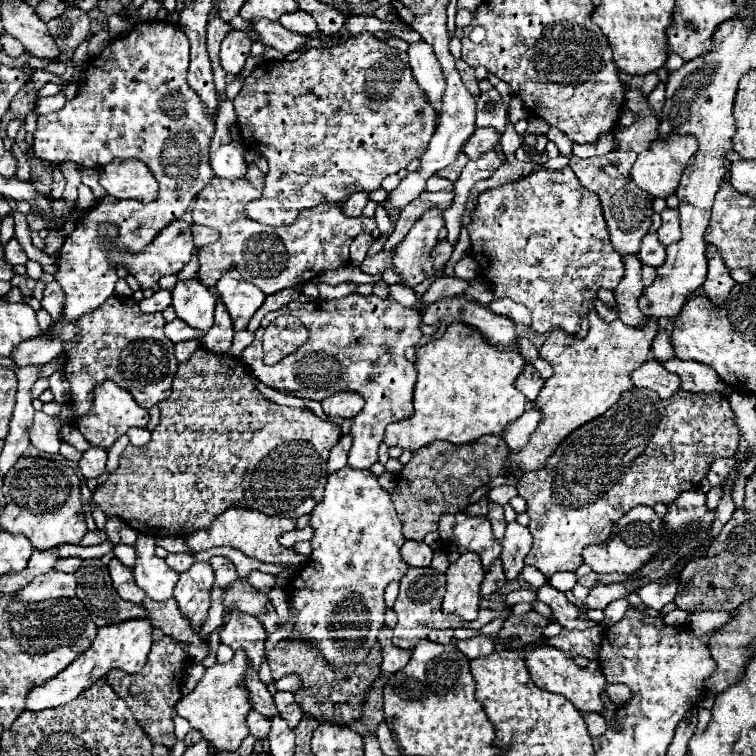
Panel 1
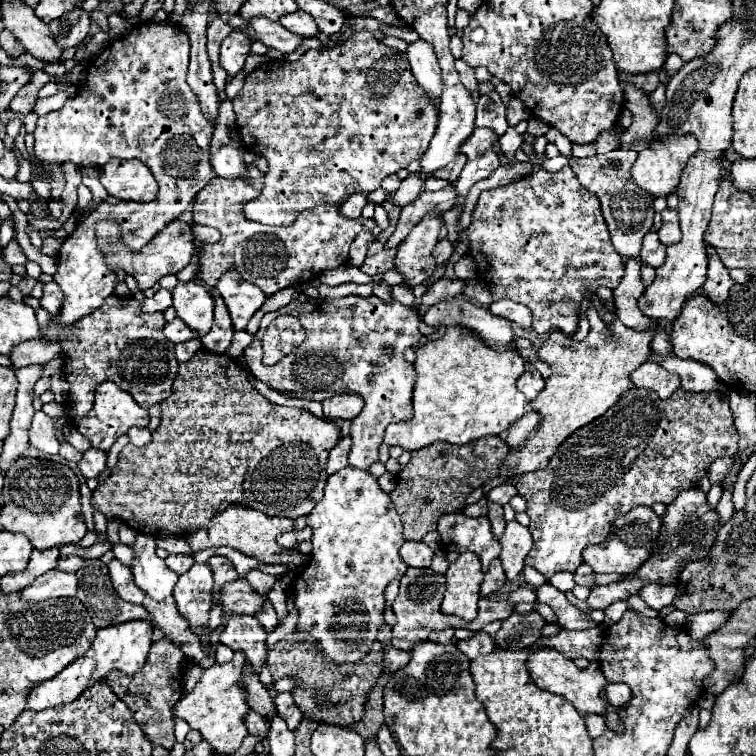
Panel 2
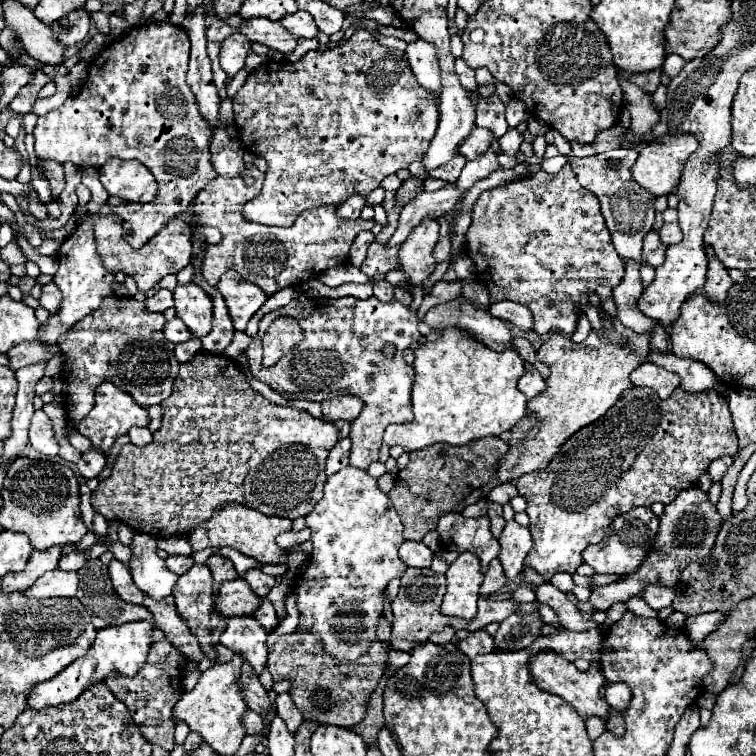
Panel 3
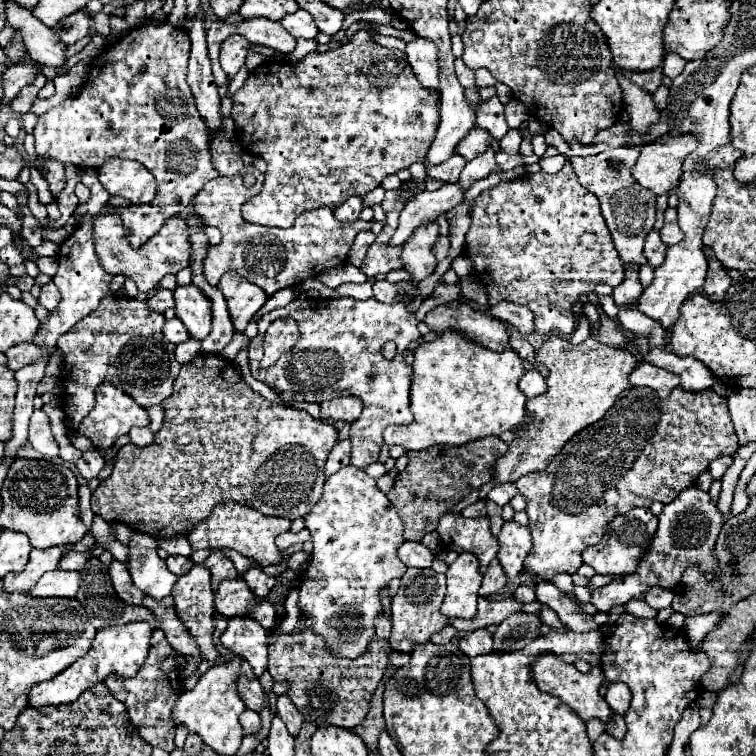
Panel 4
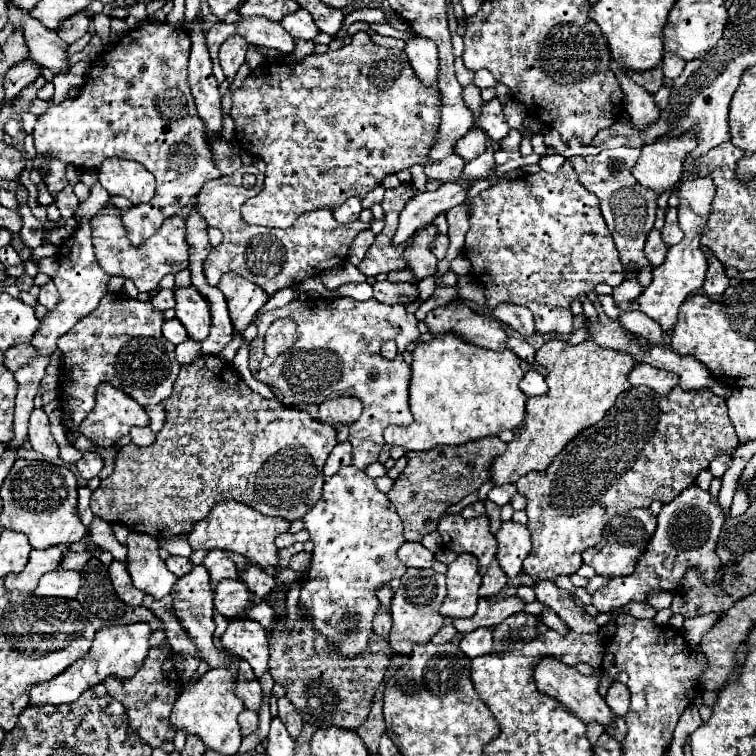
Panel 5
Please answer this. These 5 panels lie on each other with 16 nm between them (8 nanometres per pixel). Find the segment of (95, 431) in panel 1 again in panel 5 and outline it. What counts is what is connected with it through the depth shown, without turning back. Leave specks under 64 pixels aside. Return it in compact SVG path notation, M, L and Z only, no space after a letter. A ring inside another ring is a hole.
M100 384L96 390L96 406L80 424L80 434L102 448L110 448L120 436L128 434L130 428L148 424L150 418L138 402L110 384Z

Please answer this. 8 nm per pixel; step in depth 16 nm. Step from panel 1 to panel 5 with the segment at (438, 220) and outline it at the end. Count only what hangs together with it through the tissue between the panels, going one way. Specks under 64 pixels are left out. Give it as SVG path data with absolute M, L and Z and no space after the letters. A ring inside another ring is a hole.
M428 224L428 228L420 228L420 232L416 232L416 244L408 248L408 262L412 264L412 268L408 270L420 280L438 274L438 260L430 252L430 242L436 234L438 230L432 224Z

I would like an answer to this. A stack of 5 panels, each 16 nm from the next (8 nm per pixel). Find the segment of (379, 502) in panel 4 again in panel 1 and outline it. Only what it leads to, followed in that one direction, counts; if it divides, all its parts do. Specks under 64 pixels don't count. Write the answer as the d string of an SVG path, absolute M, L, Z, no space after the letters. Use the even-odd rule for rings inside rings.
M346 466L328 476L324 498L310 512L310 526L314 530L314 556L310 554L308 562L296 572L288 588L296 610L294 634L310 636L312 646L318 648L332 666L360 664L378 642L380 628L384 626L384 588L392 580L400 580L408 570L408 564L400 560L400 546L406 542L402 536L402 522L394 510L390 494L380 488L378 478L368 470Z

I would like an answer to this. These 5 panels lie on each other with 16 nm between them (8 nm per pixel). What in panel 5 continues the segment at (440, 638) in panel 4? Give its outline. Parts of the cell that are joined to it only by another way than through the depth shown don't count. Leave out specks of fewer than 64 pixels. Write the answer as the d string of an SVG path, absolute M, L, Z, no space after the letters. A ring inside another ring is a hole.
M446 618L444 620L444 628L432 638L432 642L434 644L444 644L444 642L450 642L452 638L454 638L454 634L456 634L456 628L452 626L452 620L450 618Z

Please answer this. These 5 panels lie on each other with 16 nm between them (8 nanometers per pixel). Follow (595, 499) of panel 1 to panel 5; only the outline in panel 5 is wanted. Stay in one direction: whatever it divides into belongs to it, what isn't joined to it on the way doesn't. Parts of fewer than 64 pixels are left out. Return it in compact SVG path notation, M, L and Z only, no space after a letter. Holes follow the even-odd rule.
M632 386L628 392L622 392L614 406L606 412L606 416L594 424L592 428L586 428L584 432L580 432L580 436L576 436L576 440L572 440L572 444L568 444L558 456L556 460L550 464L550 468L546 468L544 472L530 472L530 474L524 474L518 482L516 482L516 488L522 496L526 496L528 500L528 506L526 506L526 514L528 514L528 530L530 530L530 538L532 538L532 552L528 554L528 558L524 560L524 574L528 574L532 580L554 580L556 576L570 576L574 574L580 566L582 566L582 552L596 546L600 542L600 536L602 536L602 530L604 530L604 522L608 522L614 514L620 514L620 512L628 512L628 510L634 510L634 508L648 508L654 500L666 504L670 500L674 500L684 488L688 488L690 484L694 484L696 476L700 470L708 468L708 464L714 460L714 456L718 452L726 452L726 454L732 454L734 448L738 444L738 436L732 428L732 422L730 422L730 416L728 416L728 406L726 406L726 400L724 398L718 398L714 396L710 390L682 390L680 386L674 386L670 390L668 396L660 398L656 392L652 392L652 388L648 386Z

